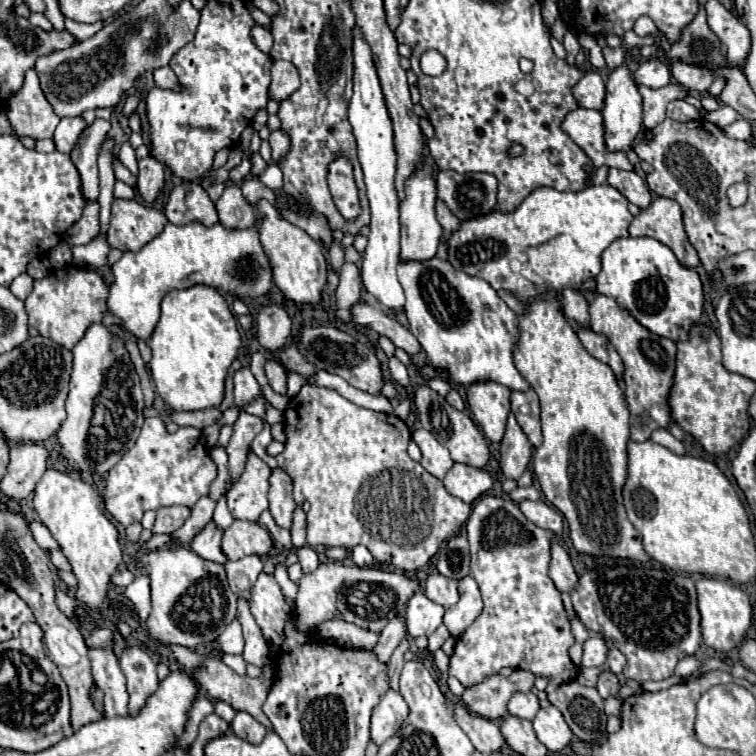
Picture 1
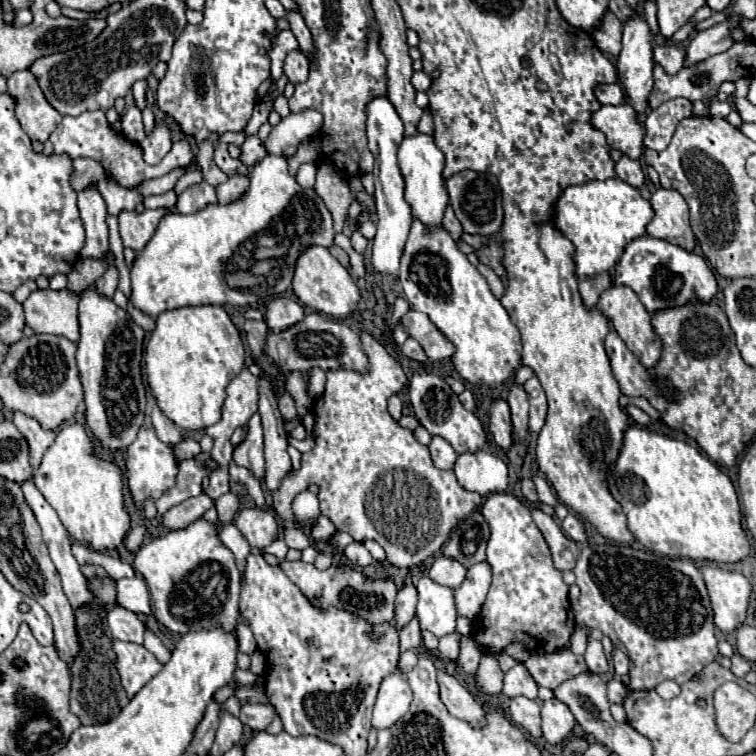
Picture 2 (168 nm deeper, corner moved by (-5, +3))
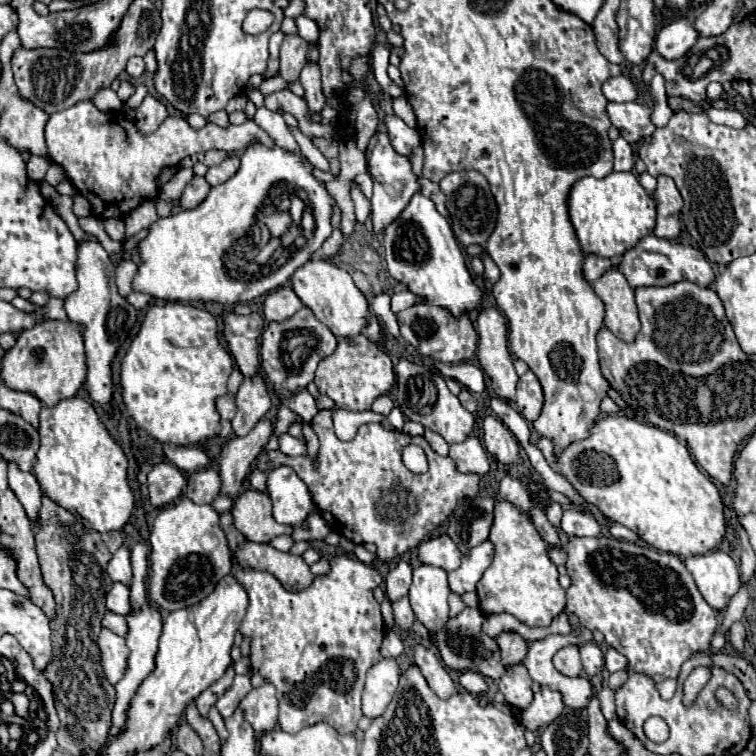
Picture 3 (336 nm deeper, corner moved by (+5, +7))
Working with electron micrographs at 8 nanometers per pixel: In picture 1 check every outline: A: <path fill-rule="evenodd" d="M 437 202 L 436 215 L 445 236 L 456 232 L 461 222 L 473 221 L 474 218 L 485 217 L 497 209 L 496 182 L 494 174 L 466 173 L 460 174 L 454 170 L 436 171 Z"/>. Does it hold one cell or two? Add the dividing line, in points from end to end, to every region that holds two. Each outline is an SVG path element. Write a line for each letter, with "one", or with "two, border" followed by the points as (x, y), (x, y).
A: two, border (437, 199), (449, 210), (461, 221)

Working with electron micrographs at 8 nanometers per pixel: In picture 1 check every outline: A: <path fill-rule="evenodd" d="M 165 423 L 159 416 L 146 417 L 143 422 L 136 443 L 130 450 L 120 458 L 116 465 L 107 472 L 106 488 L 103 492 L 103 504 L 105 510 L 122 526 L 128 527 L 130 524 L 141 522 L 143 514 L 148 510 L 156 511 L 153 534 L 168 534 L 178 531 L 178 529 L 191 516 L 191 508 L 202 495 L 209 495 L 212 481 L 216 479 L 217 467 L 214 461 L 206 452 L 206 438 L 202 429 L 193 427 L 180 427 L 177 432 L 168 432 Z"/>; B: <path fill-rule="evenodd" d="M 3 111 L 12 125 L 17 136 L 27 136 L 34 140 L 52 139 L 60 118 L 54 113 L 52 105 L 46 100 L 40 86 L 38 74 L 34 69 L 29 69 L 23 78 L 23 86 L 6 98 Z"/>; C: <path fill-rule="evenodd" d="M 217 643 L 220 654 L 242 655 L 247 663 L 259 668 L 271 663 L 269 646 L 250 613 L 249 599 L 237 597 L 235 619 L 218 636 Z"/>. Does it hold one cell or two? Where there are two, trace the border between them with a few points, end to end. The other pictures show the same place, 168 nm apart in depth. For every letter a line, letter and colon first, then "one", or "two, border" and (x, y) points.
A: two, border (190, 508), (187, 505), (173, 504), (161, 506), (157, 511)
B: one
C: two, border (235, 619), (241, 627), (244, 640), (242, 654)

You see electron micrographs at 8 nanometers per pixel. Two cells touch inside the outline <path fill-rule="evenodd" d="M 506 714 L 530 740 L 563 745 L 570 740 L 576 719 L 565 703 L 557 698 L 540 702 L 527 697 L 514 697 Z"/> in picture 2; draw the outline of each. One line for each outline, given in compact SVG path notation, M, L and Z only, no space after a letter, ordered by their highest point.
M522 696L514 697L510 700L511 704L506 714L509 720L522 729L522 732L524 732L530 740L541 741L541 702Z
M551 698L541 702L541 732L545 744L563 745L570 740L576 719L565 703L557 698Z

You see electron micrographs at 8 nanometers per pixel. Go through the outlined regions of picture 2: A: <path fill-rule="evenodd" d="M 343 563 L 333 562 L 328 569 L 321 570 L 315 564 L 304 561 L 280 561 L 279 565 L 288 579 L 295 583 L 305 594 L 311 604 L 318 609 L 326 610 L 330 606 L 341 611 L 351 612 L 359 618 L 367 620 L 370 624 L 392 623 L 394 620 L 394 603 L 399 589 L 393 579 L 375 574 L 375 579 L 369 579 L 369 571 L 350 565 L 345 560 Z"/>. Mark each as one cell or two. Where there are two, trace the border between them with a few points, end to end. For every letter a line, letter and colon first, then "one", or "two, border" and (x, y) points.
A: one

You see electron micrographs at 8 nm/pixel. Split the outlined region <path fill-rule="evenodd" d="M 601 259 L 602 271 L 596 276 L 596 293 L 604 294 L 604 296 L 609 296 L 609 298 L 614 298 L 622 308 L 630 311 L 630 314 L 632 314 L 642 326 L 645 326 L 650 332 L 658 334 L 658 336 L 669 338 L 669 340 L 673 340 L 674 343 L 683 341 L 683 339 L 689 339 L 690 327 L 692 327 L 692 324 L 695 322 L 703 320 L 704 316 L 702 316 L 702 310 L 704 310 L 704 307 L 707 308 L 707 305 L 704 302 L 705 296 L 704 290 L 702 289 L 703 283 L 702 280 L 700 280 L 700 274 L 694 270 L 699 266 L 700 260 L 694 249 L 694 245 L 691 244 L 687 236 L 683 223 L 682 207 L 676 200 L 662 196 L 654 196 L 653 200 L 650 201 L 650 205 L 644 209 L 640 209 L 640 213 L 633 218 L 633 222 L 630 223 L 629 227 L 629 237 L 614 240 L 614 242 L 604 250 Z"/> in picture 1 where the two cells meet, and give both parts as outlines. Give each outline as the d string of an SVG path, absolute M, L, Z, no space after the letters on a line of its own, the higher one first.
M654 196L650 205L630 223L629 236L655 238L668 246L683 266L696 268L700 260L683 223L682 207L676 200Z
M649 237L614 240L602 253L602 271L596 276L596 293L614 298L618 304L658 336L674 343L689 339L692 324L703 320L704 290L694 267L683 266L668 246Z

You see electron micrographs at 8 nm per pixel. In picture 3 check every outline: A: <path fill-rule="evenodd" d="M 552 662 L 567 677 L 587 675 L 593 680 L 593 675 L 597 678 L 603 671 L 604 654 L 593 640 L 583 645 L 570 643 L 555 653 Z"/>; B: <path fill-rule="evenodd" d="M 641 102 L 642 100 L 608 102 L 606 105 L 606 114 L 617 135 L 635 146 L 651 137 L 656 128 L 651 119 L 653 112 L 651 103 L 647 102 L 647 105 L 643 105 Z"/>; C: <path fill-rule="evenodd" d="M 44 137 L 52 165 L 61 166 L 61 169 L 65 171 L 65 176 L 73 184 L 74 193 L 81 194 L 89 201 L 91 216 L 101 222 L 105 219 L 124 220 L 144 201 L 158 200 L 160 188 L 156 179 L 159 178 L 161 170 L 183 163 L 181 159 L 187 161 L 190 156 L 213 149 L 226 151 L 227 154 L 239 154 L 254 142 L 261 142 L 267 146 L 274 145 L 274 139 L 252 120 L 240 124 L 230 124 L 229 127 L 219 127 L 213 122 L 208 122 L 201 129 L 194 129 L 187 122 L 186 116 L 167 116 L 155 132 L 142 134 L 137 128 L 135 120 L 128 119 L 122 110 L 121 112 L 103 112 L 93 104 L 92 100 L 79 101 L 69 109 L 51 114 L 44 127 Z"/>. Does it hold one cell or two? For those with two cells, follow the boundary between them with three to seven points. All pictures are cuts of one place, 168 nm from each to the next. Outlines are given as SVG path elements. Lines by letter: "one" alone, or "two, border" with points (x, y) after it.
A: two, border (579, 645), (579, 661), (584, 674)
B: one
C: one

